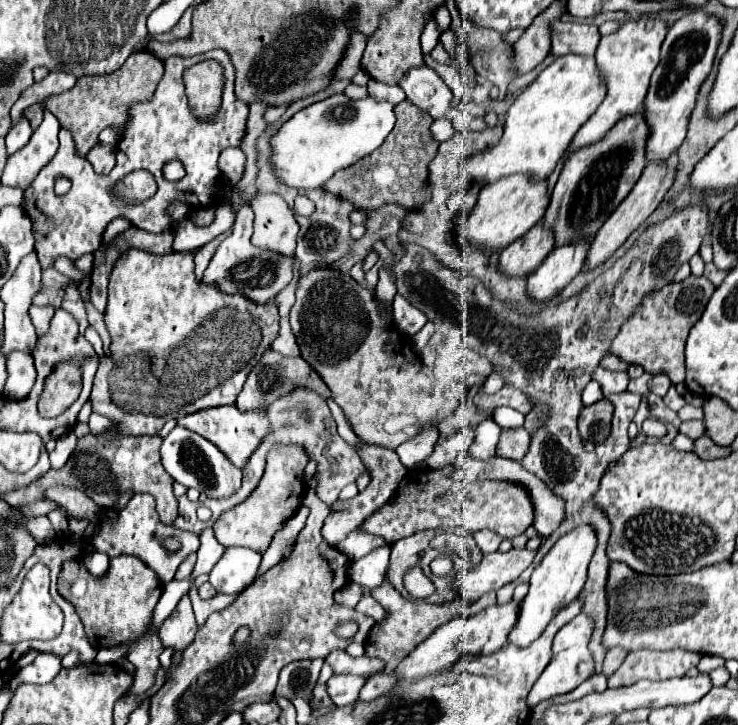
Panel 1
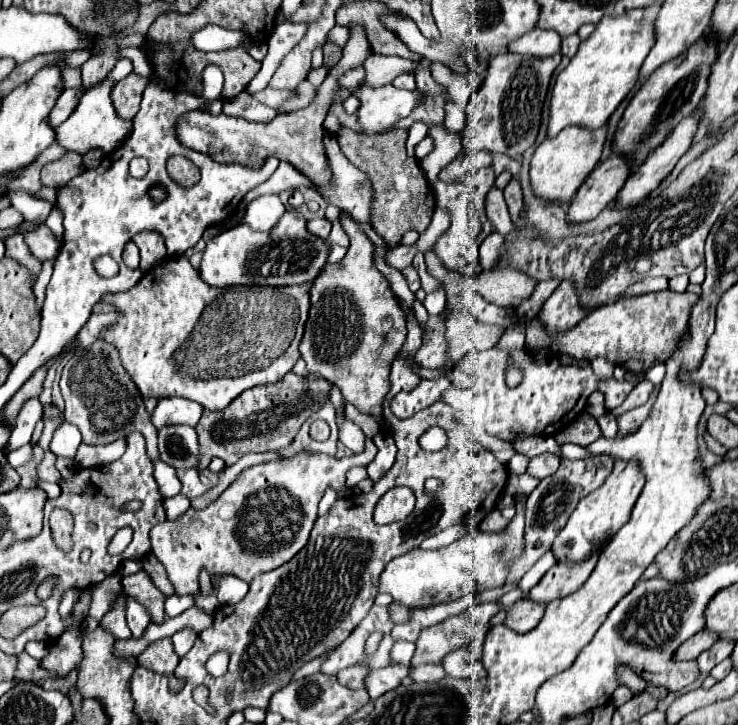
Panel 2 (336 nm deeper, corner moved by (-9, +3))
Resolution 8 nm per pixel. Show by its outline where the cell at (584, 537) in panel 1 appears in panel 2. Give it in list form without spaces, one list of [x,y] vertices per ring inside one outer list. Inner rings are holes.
[[[616,460],[614,470],[606,478],[606,482],[598,490],[592,490],[590,496],[584,496],[578,502],[562,534],[558,534],[558,538],[554,540],[552,550],[558,562],[582,562],[590,558],[590,554],[598,552],[610,540],[610,536],[630,518],[634,498],[638,498],[640,492],[642,492],[642,474],[638,474],[638,462]]]

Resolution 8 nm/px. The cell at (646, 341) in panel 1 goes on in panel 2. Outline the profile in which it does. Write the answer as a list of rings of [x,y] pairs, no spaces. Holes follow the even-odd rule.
[[[670,290],[624,298],[614,304],[606,304],[598,310],[592,310],[582,322],[578,322],[578,326],[558,334],[548,334],[543,325],[538,324],[538,320],[534,318],[534,322],[530,322],[530,336],[526,336],[526,348],[532,352],[564,352],[578,360],[594,360],[598,356],[604,356],[608,362],[640,374],[654,364],[666,362],[666,358],[676,348],[676,342],[682,338],[682,334],[686,334],[690,308],[696,302],[696,294],[674,294]]]

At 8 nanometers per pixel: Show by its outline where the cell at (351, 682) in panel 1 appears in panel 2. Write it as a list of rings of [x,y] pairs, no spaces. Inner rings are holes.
[[[392,664],[386,668],[372,670],[366,678],[366,690],[370,692],[370,698],[380,698],[382,694],[394,690],[400,686],[400,682],[410,674],[410,666],[402,664]]]

